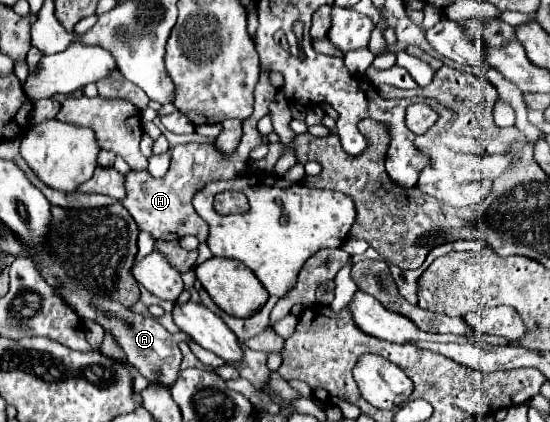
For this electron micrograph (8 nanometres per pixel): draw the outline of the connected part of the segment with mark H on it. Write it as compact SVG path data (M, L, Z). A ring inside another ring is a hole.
M254 103L254 113L242 123L244 135L234 155L220 153L212 143L206 145L188 143L188 145L176 145L172 149L172 165L166 171L166 175L160 179L150 177L148 171L126 173L126 199L120 203L134 217L140 231L150 231L154 239L162 239L162 241L182 239L186 235L196 235L200 241L206 241L208 223L192 207L192 197L200 191L202 185L206 185L212 179L232 179L248 173L248 165L246 165L248 151L260 145L260 133L256 133L256 109L266 109L266 107Z

